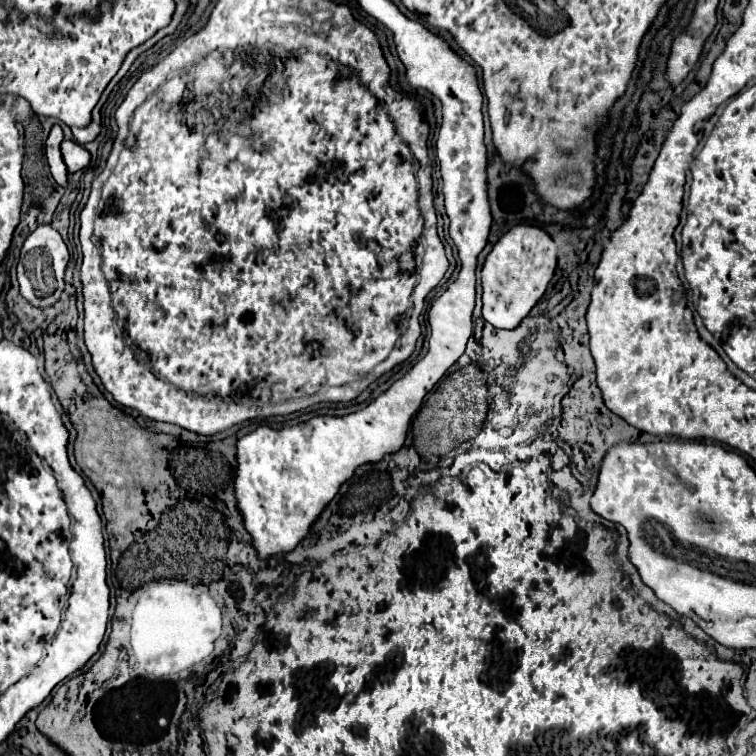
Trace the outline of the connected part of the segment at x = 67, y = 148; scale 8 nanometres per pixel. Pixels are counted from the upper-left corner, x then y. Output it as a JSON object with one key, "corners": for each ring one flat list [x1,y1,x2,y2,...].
{"corners":[[62,141,60,151,62,151,62,159,68,167,68,173,76,173,90,163,90,153,74,141]]}

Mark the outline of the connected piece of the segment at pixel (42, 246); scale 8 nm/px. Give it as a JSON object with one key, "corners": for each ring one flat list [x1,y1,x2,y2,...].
{"corners":[[38,225,24,241,20,259,18,259,18,283,22,297,36,305,36,307,48,307,56,303,64,291,64,271,70,261,68,249,60,237,60,233,50,225]]}

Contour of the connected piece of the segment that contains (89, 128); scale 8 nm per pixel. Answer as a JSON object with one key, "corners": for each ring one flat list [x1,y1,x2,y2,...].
{"corners":[[94,119,94,121,90,121,86,127,72,127,72,135,74,135,74,139,78,141,78,143,90,143,90,141,94,141,96,137,98,137,98,133,100,133,100,123]]}

